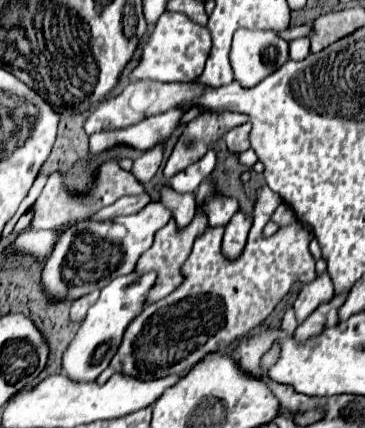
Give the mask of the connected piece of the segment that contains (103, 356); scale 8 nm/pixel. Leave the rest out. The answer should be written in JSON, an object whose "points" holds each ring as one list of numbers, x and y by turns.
{"points":[[150,271,144,273,142,277,138,273,124,275,120,279,114,279,108,287,104,287,98,301,88,309,88,315,82,327,78,329,74,341,70,343,68,351,64,353,62,373,66,373,70,379,80,383,96,381,96,377,108,367,110,359,116,355,128,323,136,315,140,315,140,311,146,307,148,291,154,287,154,283,156,283,156,273]]}

